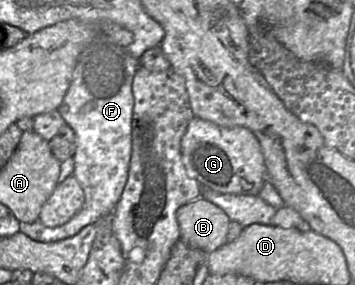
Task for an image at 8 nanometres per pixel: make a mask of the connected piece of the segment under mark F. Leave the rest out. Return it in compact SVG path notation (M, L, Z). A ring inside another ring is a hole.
M95 40L81 53L74 68L69 88L57 109L65 122L73 129L76 138L76 150L73 157L67 158L60 163L58 182L74 174L84 191L84 204L63 225L47 227L39 220L34 222L21 222L19 232L36 241L59 241L77 234L83 227L94 224L101 217L113 213L128 178L132 150L131 137L134 106L132 82L139 66L139 59L131 56L124 47L109 40Z

